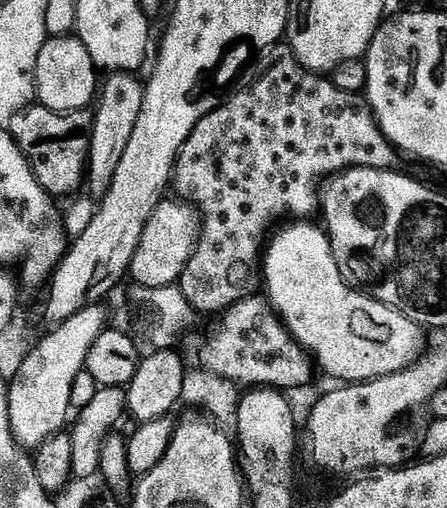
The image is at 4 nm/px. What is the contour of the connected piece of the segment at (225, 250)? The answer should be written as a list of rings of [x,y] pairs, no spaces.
[[[286,43],[269,45],[267,49],[261,50],[257,57],[258,61],[251,63],[250,70],[239,81],[236,81],[236,84],[227,92],[222,102],[212,111],[208,111],[208,115],[204,115],[204,119],[200,119],[200,123],[196,123],[196,127],[192,127],[188,139],[184,139],[184,143],[179,147],[178,157],[174,161],[172,189],[178,192],[175,194],[179,198],[185,199],[194,206],[200,218],[198,240],[194,242],[194,249],[191,250],[188,261],[184,263],[182,274],[178,276],[176,284],[180,287],[184,299],[188,299],[190,306],[199,314],[211,313],[211,315],[217,315],[230,304],[236,303],[241,297],[246,297],[255,292],[254,284],[259,284],[260,281],[260,250],[263,248],[264,238],[267,236],[266,228],[277,217],[282,217],[285,213],[295,213],[298,216],[295,218],[298,219],[309,218],[306,216],[313,209],[315,212],[319,208],[320,182],[323,178],[356,165],[367,165],[373,169],[389,169],[395,164],[396,150],[394,146],[387,141],[386,136],[378,129],[378,124],[374,122],[374,114],[371,113],[370,106],[359,94],[344,91],[340,87],[336,87],[329,76],[304,68],[290,52]]]

